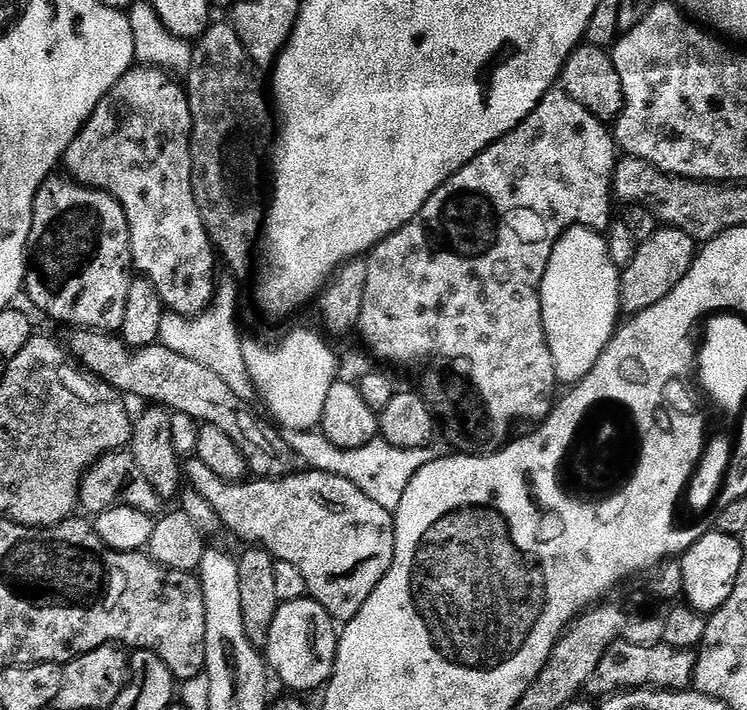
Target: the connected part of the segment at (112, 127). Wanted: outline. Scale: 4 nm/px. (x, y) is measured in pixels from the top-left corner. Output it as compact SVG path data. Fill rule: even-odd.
M133 66L129 68L127 74L118 78L118 82L109 92L104 95L102 102L94 110L94 114L84 124L84 128L76 137L68 153L64 155L63 167L68 167L67 175L78 184L83 184L85 188L95 188L97 192L107 192L109 196L120 203L122 210L128 219L128 229L130 230L130 246L132 247L132 262L135 271L143 279L148 280L154 286L154 290L160 296L160 301L164 303L165 309L174 316L197 316L207 310L212 298L216 294L218 281L216 281L216 264L218 256L212 247L212 239L208 236L206 226L202 222L202 214L198 210L198 202L194 198L194 182L192 181L192 115L190 114L190 102L183 83L179 79L173 78L162 68L150 68L147 66Z

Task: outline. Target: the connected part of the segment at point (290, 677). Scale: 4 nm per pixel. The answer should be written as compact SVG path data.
M305 598L281 604L274 614L274 626L270 626L270 638L266 645L266 664L285 684L285 689L305 694L311 688L323 689L332 677L336 665L338 643L337 621L326 614L317 600Z

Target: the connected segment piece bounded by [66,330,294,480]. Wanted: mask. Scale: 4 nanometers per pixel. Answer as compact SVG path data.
M76 330L71 334L73 336L66 340L66 347L72 359L81 368L105 380L111 388L115 388L125 397L137 396L140 400L148 400L144 402L151 402L173 413L188 416L200 424L218 426L218 430L222 430L222 434L227 434L230 442L238 446L238 450L244 455L244 461L248 463L248 472L253 477L278 480L281 476L289 475L293 471L294 453L291 446L284 441L283 435L267 419L260 420L259 414L252 409L253 405L247 400L238 398L238 394L234 394L234 390L230 390L230 386L226 386L226 382L222 382L222 378L218 378L214 370L206 370L206 366L200 365L199 362L194 362L191 358L182 358L182 354L174 354L174 350L164 347L159 342L145 348L131 349L123 340L106 332Z

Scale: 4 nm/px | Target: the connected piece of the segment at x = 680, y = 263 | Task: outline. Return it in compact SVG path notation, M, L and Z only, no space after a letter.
M657 227L650 238L639 241L634 258L620 273L620 306L625 313L635 314L650 310L650 306L662 302L690 270L698 251L697 241L677 228Z

